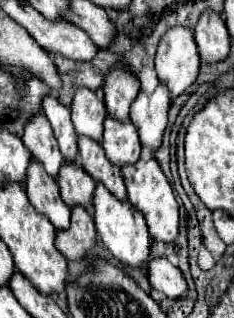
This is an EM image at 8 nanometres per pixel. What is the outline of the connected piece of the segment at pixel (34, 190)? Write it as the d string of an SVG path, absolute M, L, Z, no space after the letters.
M34 158L30 160L26 168L26 194L30 198L30 204L40 212L50 218L54 228L64 230L70 226L70 208L64 204L60 198L60 190L56 186L56 180L46 174L44 166L36 162Z

